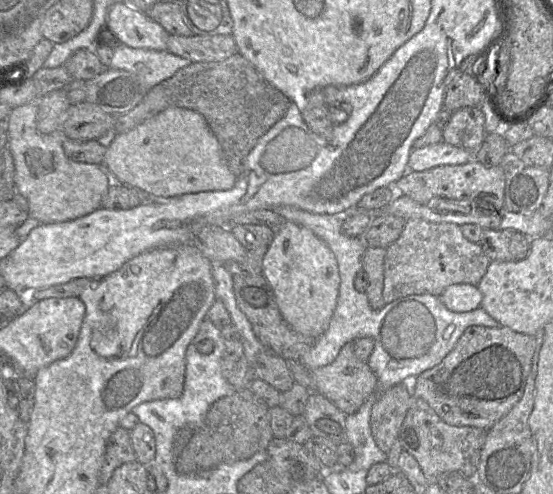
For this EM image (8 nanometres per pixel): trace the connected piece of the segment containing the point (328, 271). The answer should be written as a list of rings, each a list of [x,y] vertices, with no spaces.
[[[285,220],[263,257],[262,274],[273,289],[285,322],[296,332],[317,339],[328,329],[337,306],[340,274],[335,255],[311,230]]]

